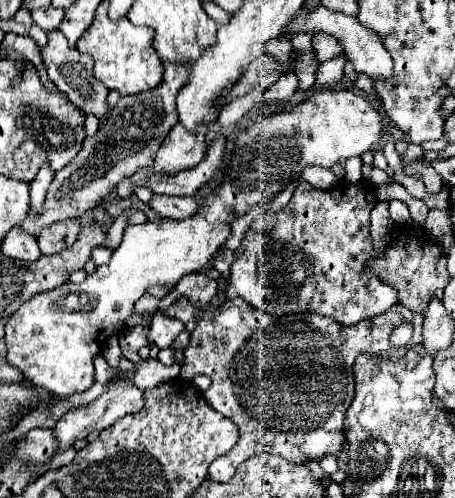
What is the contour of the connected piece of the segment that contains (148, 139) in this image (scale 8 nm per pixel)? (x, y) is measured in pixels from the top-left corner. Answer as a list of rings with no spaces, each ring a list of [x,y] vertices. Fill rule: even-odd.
[[[166,62],[160,86],[142,94],[122,96],[118,104],[110,110],[106,124],[100,126],[94,136],[88,136],[84,140],[82,150],[68,166],[56,172],[56,178],[52,180],[46,194],[42,214],[28,212],[28,218],[24,218],[20,226],[36,238],[46,226],[52,226],[54,222],[62,222],[66,218],[80,218],[86,210],[92,210],[98,202],[106,200],[114,192],[118,182],[122,182],[122,178],[130,178],[130,174],[136,174],[138,170],[150,166],[160,144],[178,122],[176,94],[186,84],[188,70],[188,64]]]

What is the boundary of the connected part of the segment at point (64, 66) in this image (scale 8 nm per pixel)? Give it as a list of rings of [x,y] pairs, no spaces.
[[[52,30],[46,32],[48,34],[48,42],[44,48],[40,48],[42,60],[46,64],[46,72],[48,78],[56,84],[56,88],[68,96],[70,102],[78,104],[86,114],[94,114],[98,118],[102,118],[108,110],[106,104],[106,96],[108,96],[108,88],[94,76],[92,72],[92,60],[86,54],[80,54],[76,48],[72,48],[66,38],[62,38],[60,30]]]

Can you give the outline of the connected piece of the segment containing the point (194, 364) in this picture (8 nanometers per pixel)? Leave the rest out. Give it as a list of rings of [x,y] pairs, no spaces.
[[[224,300],[214,312],[206,306],[202,316],[196,322],[196,328],[192,330],[190,344],[184,350],[186,362],[182,364],[182,378],[190,380],[196,374],[206,374],[212,378],[212,386],[204,392],[206,402],[220,412],[222,416],[228,416],[240,430],[238,444],[224,456],[216,458],[210,464],[210,480],[216,482],[228,482],[236,468],[248,460],[250,456],[268,452],[278,454],[290,462],[310,462],[320,460],[326,454],[338,454],[346,440],[344,430],[344,414],[350,408],[350,402],[354,398],[354,376],[352,376],[352,364],[358,354],[384,354],[384,352],[402,352],[402,348],[390,346],[390,330],[396,328],[402,322],[408,322],[414,326],[412,344],[406,344],[404,348],[410,348],[414,344],[422,342],[422,314],[410,312],[404,306],[393,306],[390,312],[374,316],[366,322],[360,322],[356,326],[342,326],[334,322],[332,318],[320,316],[320,314],[288,314],[288,316],[270,316],[254,306],[250,306],[244,300]]]

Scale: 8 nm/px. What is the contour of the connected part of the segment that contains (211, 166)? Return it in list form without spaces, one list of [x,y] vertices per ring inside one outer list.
[[[218,134],[212,144],[208,146],[206,158],[190,168],[190,170],[180,170],[178,174],[156,174],[154,178],[146,178],[142,186],[148,186],[154,194],[168,194],[168,196],[194,196],[194,192],[206,184],[212,174],[216,172],[220,164],[220,154],[224,152],[224,142],[226,136]]]

